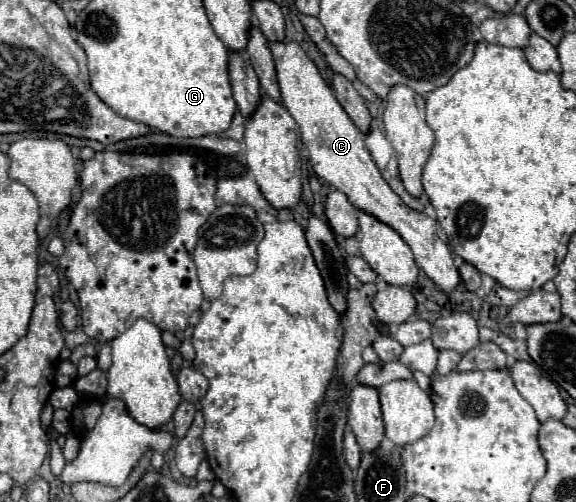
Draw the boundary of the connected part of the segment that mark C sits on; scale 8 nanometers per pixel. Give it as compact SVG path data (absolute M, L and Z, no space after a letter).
M268 42L268 48L276 62L278 86L282 94L282 102L300 126L302 142L310 152L310 166L318 178L332 184L336 190L344 192L352 206L374 216L376 220L388 224L392 230L400 234L400 238L414 252L416 264L436 282L436 286L444 292L456 288L460 276L452 262L450 246L438 236L436 220L428 218L424 212L416 212L408 208L386 184L380 170L376 168L366 144L364 134L352 124L344 108L338 104L334 92L320 76L314 62L306 56L298 42Z

